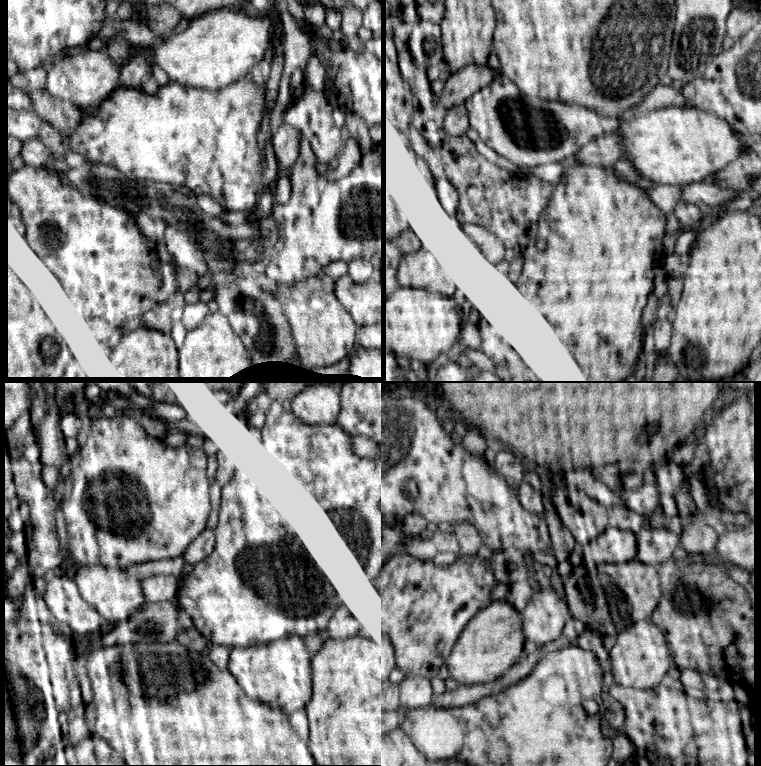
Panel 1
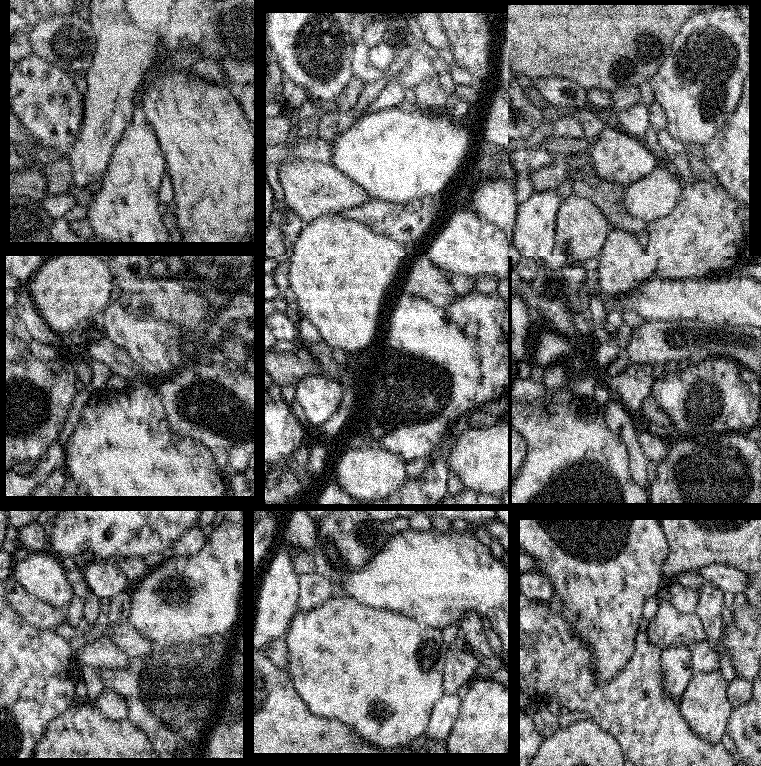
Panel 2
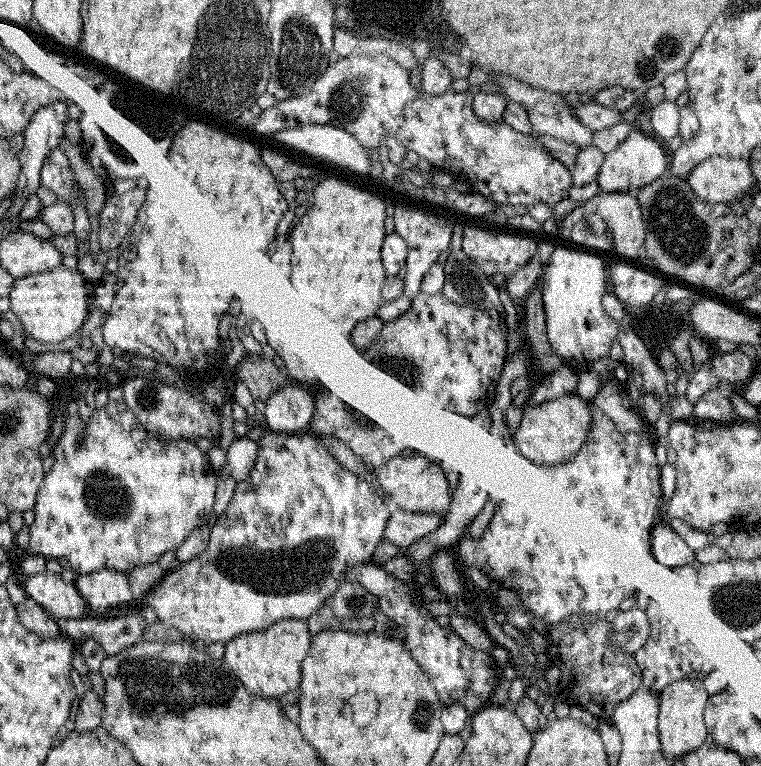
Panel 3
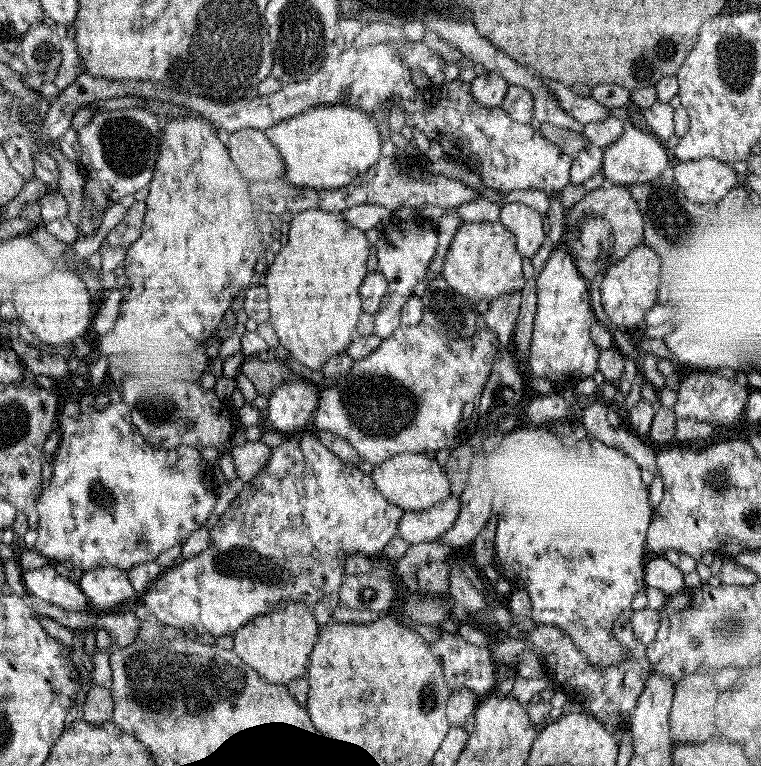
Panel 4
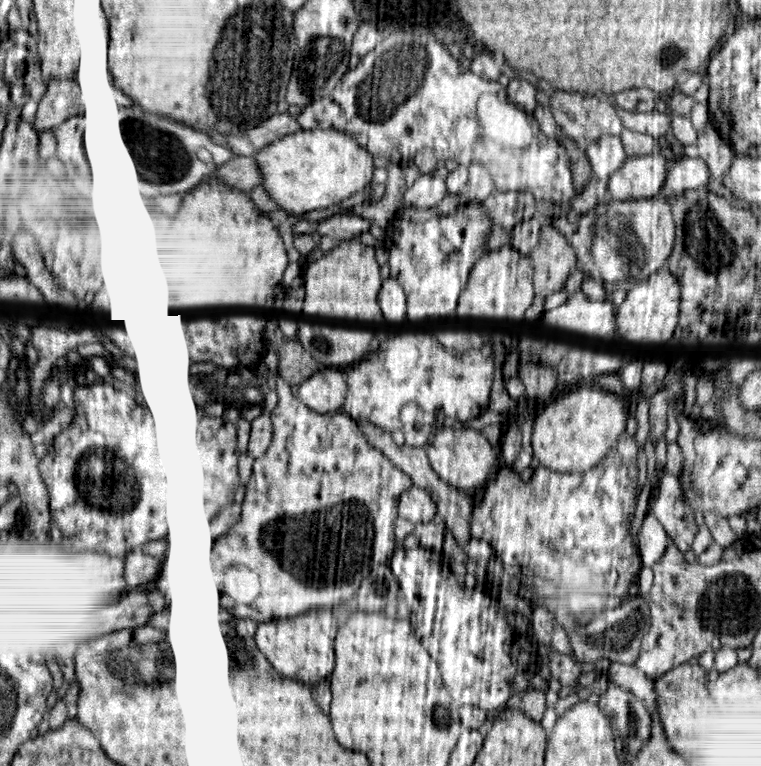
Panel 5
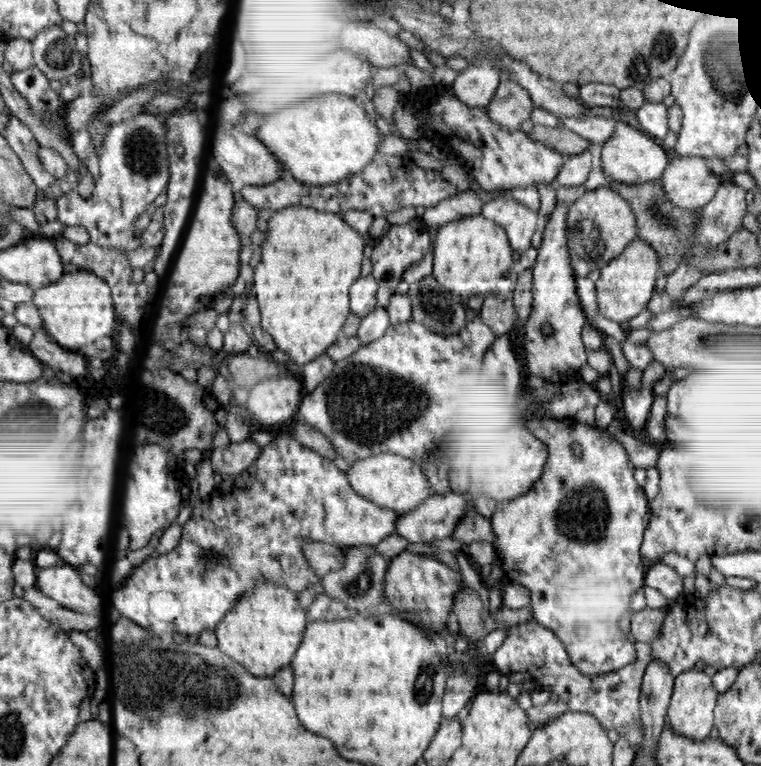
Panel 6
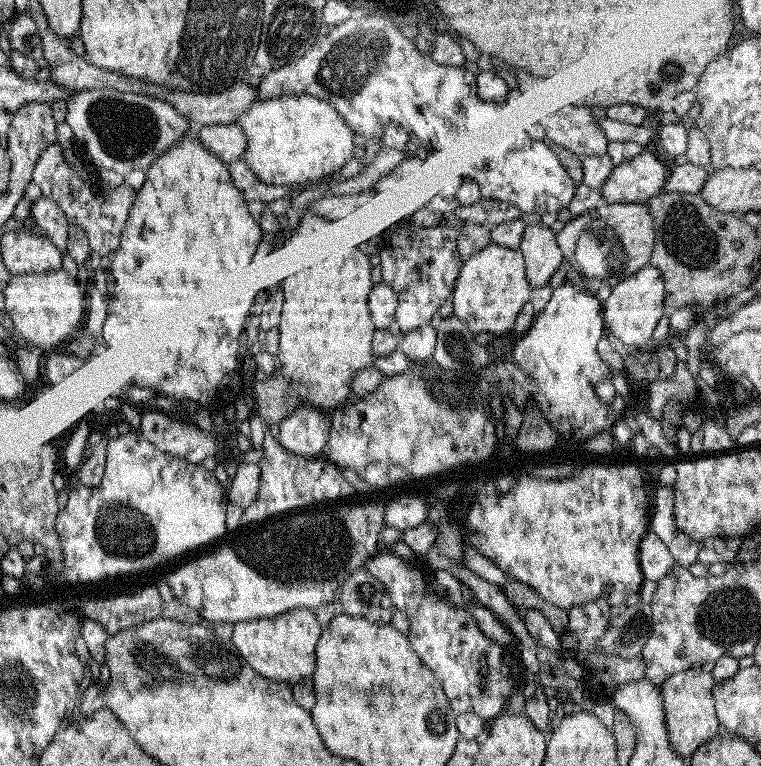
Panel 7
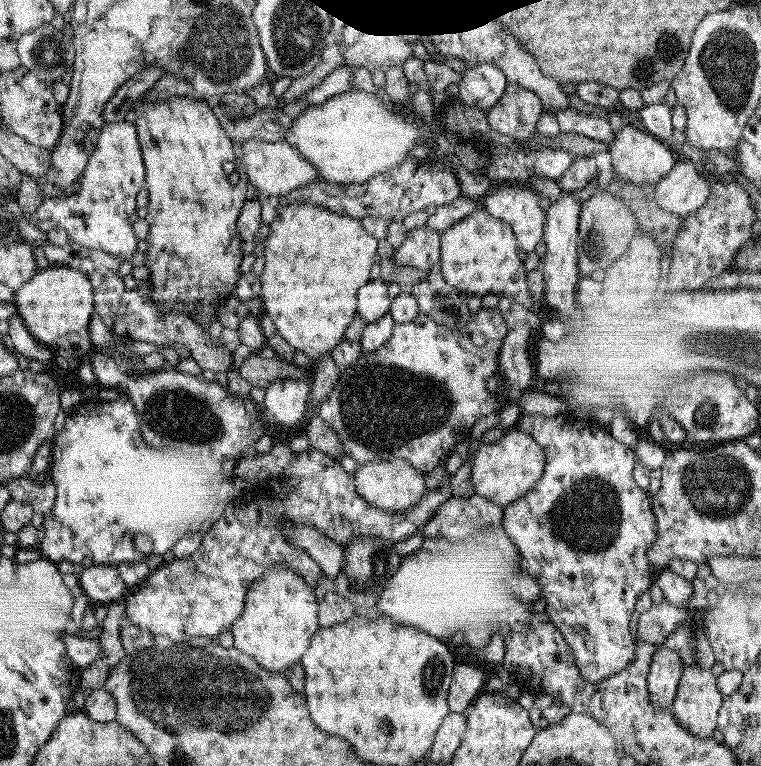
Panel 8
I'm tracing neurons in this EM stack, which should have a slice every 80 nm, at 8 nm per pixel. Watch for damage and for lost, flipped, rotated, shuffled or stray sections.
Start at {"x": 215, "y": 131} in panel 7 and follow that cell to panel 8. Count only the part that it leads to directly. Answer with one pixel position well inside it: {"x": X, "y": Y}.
{"x": 276, "y": 168}

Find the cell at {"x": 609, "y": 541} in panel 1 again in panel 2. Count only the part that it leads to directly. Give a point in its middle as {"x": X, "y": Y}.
{"x": 620, "y": 159}

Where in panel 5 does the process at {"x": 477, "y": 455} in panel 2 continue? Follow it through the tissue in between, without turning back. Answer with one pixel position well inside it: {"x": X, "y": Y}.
{"x": 577, "y": 432}

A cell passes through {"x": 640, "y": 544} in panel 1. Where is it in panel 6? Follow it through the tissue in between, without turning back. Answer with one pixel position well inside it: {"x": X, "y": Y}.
{"x": 721, "y": 77}

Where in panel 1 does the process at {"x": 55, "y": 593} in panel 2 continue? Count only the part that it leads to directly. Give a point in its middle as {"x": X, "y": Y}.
{"x": 61, "y": 595}

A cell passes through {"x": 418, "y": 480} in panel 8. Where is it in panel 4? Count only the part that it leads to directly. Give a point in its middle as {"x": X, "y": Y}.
{"x": 415, "y": 483}

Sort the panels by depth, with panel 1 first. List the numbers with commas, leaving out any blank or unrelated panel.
1, 5, 7, 3, 4, 6, 8, 2

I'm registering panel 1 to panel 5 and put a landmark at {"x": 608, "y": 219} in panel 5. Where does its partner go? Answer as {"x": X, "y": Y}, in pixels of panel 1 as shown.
{"x": 590, "y": 579}

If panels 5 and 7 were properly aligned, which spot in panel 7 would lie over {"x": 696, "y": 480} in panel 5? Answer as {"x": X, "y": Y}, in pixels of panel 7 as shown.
{"x": 695, "y": 496}

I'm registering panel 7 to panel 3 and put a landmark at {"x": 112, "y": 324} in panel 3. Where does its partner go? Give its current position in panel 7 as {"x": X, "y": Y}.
{"x": 108, "y": 325}

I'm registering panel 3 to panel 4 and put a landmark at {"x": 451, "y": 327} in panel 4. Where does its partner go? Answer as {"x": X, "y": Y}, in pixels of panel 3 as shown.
{"x": 470, "y": 295}

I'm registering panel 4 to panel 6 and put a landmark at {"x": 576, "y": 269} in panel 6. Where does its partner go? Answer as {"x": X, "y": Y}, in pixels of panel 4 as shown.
{"x": 582, "y": 270}

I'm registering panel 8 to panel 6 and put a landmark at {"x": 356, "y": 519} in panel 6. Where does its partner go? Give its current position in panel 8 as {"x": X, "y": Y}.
{"x": 370, "y": 521}

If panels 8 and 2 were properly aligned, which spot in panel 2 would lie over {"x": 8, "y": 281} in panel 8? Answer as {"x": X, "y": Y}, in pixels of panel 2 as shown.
{"x": 21, "y": 269}

